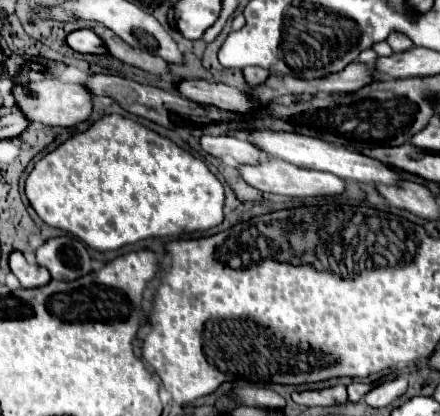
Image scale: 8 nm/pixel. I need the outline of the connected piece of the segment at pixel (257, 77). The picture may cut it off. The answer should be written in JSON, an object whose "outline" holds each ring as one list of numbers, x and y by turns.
{"outline":[[248,67,244,69,244,77,246,77,248,87,256,87,268,79,268,73,266,69,260,69,260,67]]}

